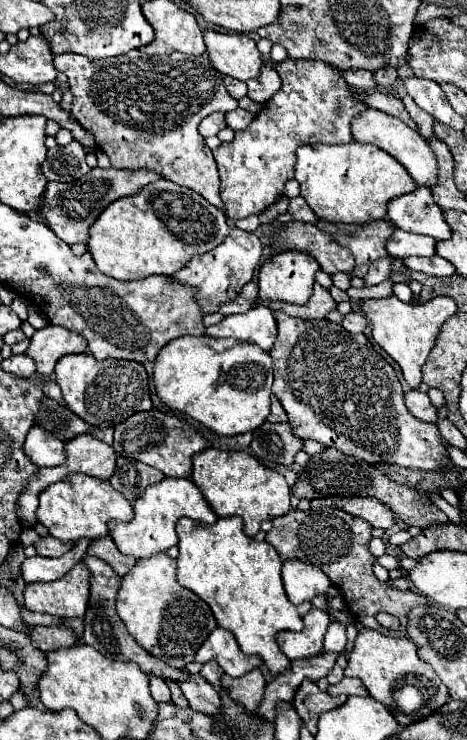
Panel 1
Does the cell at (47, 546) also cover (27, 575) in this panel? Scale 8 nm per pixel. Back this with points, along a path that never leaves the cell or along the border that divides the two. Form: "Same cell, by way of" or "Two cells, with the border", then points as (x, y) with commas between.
Two cells, with the border (38, 555), (49, 558), (62, 557), (62, 555), (65, 555), (66, 553), (68, 553), (68, 551), (74, 551), (75, 542)

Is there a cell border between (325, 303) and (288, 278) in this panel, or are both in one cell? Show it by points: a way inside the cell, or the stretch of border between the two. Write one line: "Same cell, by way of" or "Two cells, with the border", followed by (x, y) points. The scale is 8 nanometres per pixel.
Two cells, with the border (265, 304), (265, 302), (270, 301), (283, 301), (284, 303), (294, 305), (306, 305), (313, 293), (315, 282)

